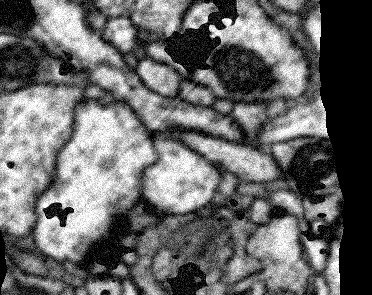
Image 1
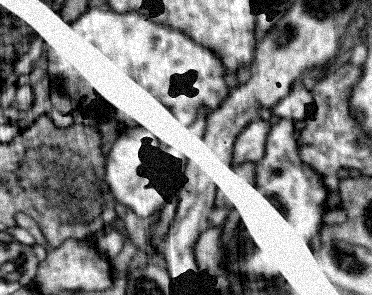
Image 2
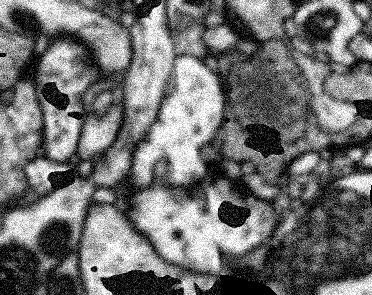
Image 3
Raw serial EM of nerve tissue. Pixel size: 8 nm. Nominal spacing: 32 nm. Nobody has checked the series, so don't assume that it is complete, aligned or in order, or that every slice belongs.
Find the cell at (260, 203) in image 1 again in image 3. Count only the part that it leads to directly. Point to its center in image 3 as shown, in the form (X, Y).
(219, 38)

